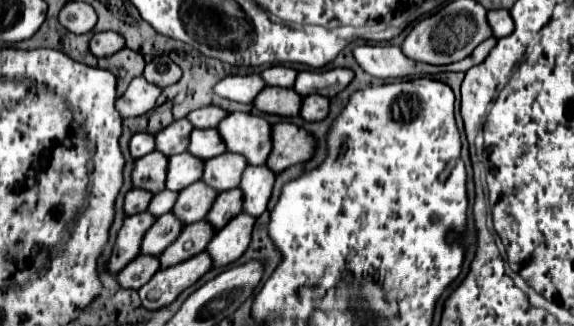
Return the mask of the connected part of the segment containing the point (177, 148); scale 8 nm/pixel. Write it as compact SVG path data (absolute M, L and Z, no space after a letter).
M179 119L155 135L155 149L167 157L183 153L187 151L191 131L193 131L193 125L187 119Z

